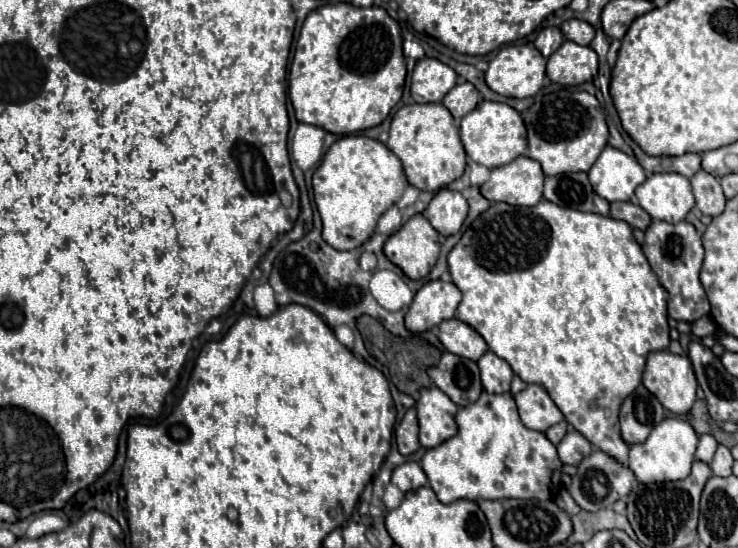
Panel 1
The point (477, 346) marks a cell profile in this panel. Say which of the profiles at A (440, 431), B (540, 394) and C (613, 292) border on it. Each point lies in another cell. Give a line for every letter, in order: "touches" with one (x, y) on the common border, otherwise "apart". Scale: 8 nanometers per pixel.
A: apart
B: apart
C: touches (475, 330)

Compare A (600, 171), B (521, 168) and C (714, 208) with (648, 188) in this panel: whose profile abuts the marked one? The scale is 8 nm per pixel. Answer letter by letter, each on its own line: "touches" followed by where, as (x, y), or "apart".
A: touches (638, 186)
B: apart
C: touches (692, 193)

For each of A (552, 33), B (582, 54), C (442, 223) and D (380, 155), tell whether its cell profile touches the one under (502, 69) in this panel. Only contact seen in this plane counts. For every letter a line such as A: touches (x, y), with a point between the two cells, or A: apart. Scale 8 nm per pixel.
A: touches (539, 51)
B: touches (545, 68)
C: apart
D: apart

